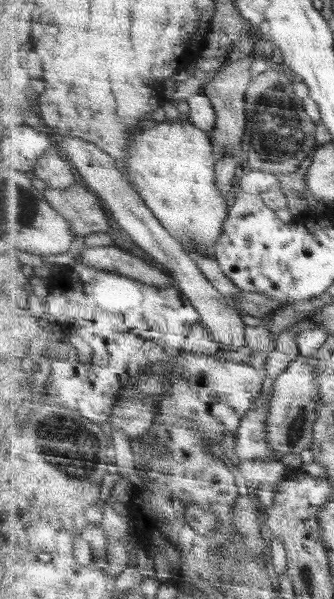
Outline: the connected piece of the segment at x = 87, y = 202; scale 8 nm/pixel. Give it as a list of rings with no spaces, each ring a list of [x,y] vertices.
[[[77,183],[67,189],[45,186],[44,197],[61,212],[73,226],[76,234],[85,237],[91,233],[109,233],[111,223],[107,211],[99,203],[99,197]]]

